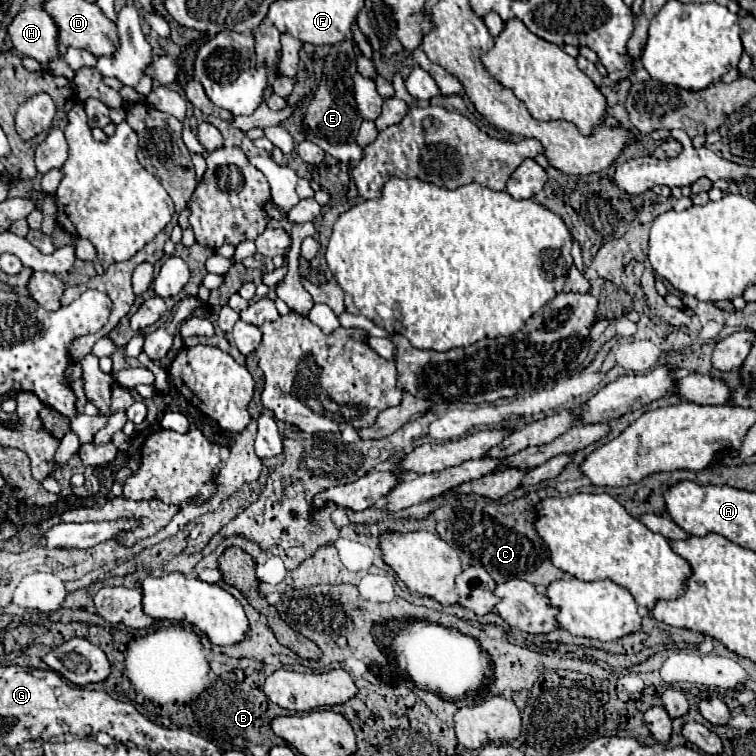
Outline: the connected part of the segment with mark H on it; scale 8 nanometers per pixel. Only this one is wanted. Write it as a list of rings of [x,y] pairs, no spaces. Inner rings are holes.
[[[42,7],[22,9],[6,27],[8,45],[24,57],[46,63],[58,57],[56,25]]]

